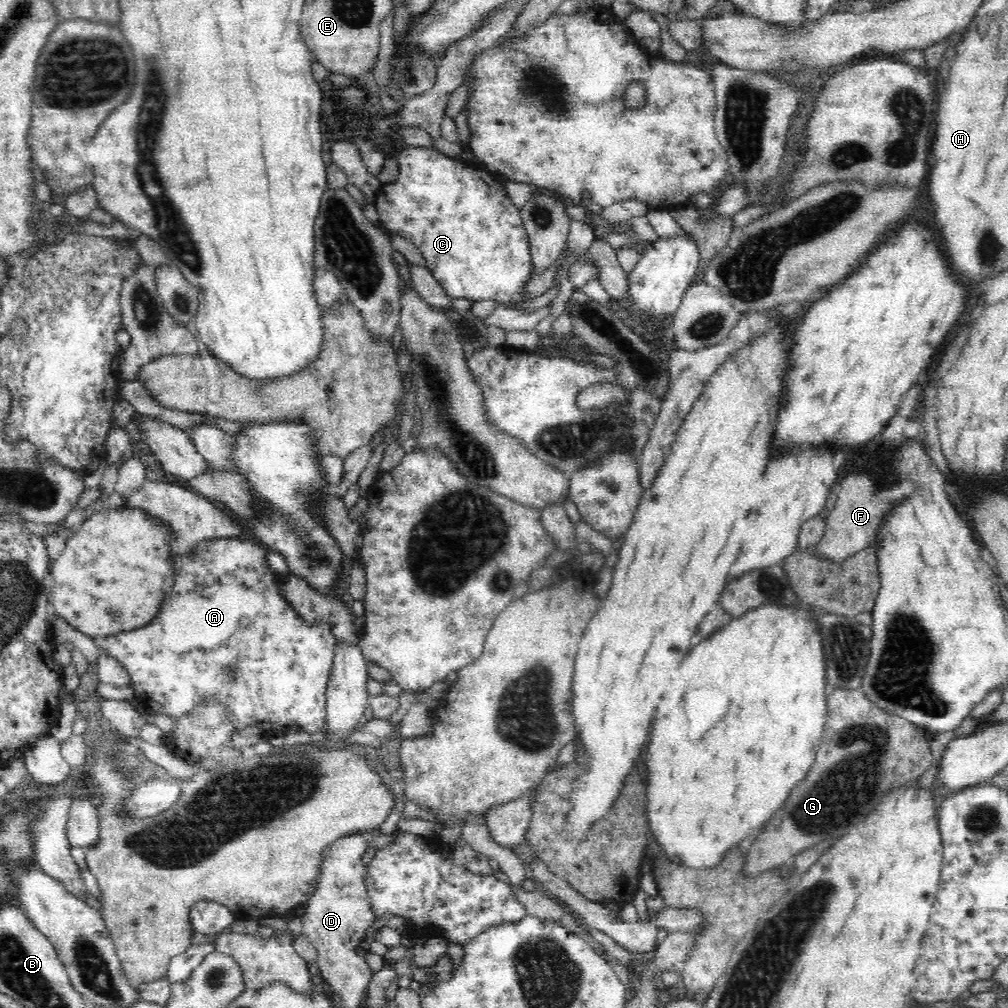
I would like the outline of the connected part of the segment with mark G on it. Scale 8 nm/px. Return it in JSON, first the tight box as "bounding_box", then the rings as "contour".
{"bounding_box":[744,688,932,875],"contour":[[[833,688],[830,694],[827,694],[826,704],[826,722],[814,762],[810,765],[806,777],[792,788],[782,808],[776,810],[772,817],[758,828],[744,868],[744,872],[750,875],[780,867],[797,854],[824,840],[836,840],[846,830],[862,822],[894,785],[904,785],[915,778],[919,779],[922,773],[930,768],[929,740],[932,734],[900,716],[878,708],[866,698],[861,689]]]}

